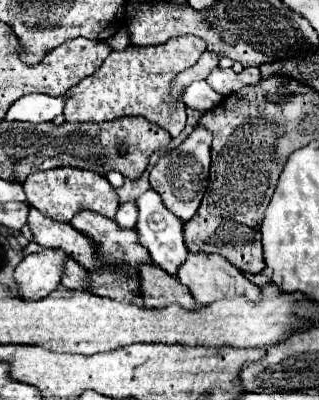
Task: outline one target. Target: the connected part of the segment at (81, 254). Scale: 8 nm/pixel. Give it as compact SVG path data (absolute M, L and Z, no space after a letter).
M29 208L29 226L33 232L33 242L41 244L43 248L61 248L65 250L75 262L83 264L87 270L95 270L97 266L97 244L89 242L89 236L83 236L71 224L63 224L43 216L39 210Z

